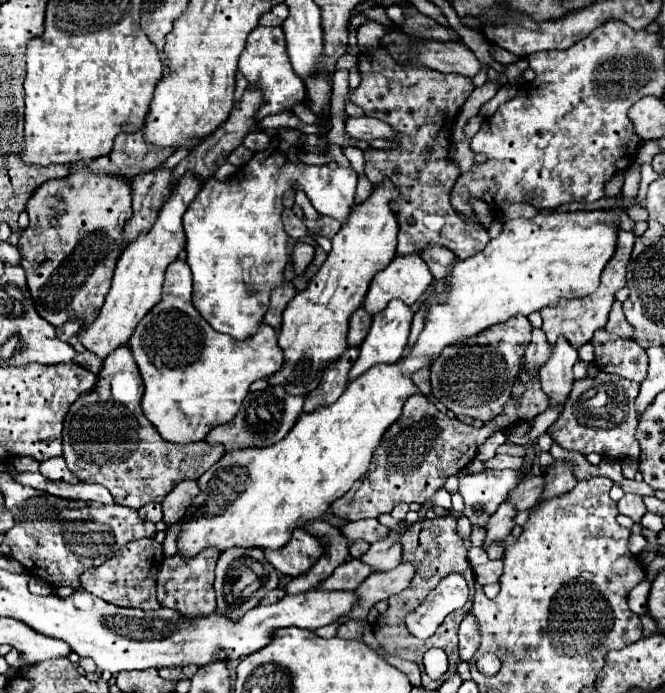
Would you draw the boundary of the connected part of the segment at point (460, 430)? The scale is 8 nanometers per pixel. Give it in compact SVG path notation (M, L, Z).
M528 371L522 373L526 383L526 393L520 403L510 399L504 407L504 413L490 421L488 427L466 427L456 419L448 419L444 413L428 405L428 399L422 393L414 393L404 403L402 419L388 427L382 437L380 447L374 451L368 473L358 479L352 489L332 505L332 513L344 521L358 521L368 517L378 517L390 513L398 503L420 503L422 507L434 507L432 497L438 489L444 487L446 479L466 469L466 465L476 457L478 445L482 445L494 431L506 431L516 419L534 419L544 413L550 405L548 395L540 389L538 377L530 377Z

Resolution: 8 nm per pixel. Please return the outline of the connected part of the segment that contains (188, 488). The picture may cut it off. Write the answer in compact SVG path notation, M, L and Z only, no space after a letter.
M182 481L178 483L178 487L162 501L162 509L164 509L164 523L166 527L174 525L174 523L180 523L186 509L190 507L190 501L192 497L198 495L198 485L196 481Z

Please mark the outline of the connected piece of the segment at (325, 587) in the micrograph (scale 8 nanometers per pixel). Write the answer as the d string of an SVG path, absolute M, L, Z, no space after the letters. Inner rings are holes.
M354 559L338 567L328 579L324 579L318 585L318 589L320 591L354 591L370 573L372 569L368 565Z

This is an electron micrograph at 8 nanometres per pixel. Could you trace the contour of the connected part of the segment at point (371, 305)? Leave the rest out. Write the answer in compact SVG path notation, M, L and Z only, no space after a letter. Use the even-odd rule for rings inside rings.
M418 255L396 257L386 269L382 269L370 283L364 299L364 309L374 317L392 299L400 299L406 305L416 303L428 285L434 283L432 273Z

